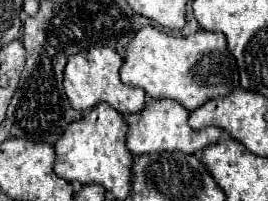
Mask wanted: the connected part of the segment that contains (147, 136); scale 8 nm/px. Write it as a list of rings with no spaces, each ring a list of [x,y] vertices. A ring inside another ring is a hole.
[[[147,99],[145,107],[139,113],[131,113],[125,117],[125,123],[129,127],[125,143],[127,149],[133,155],[141,153],[161,153],[161,151],[183,151],[197,155],[207,145],[215,143],[221,137],[221,129],[217,127],[205,127],[199,131],[189,129],[189,113],[183,109],[183,105],[177,105],[173,99]]]

